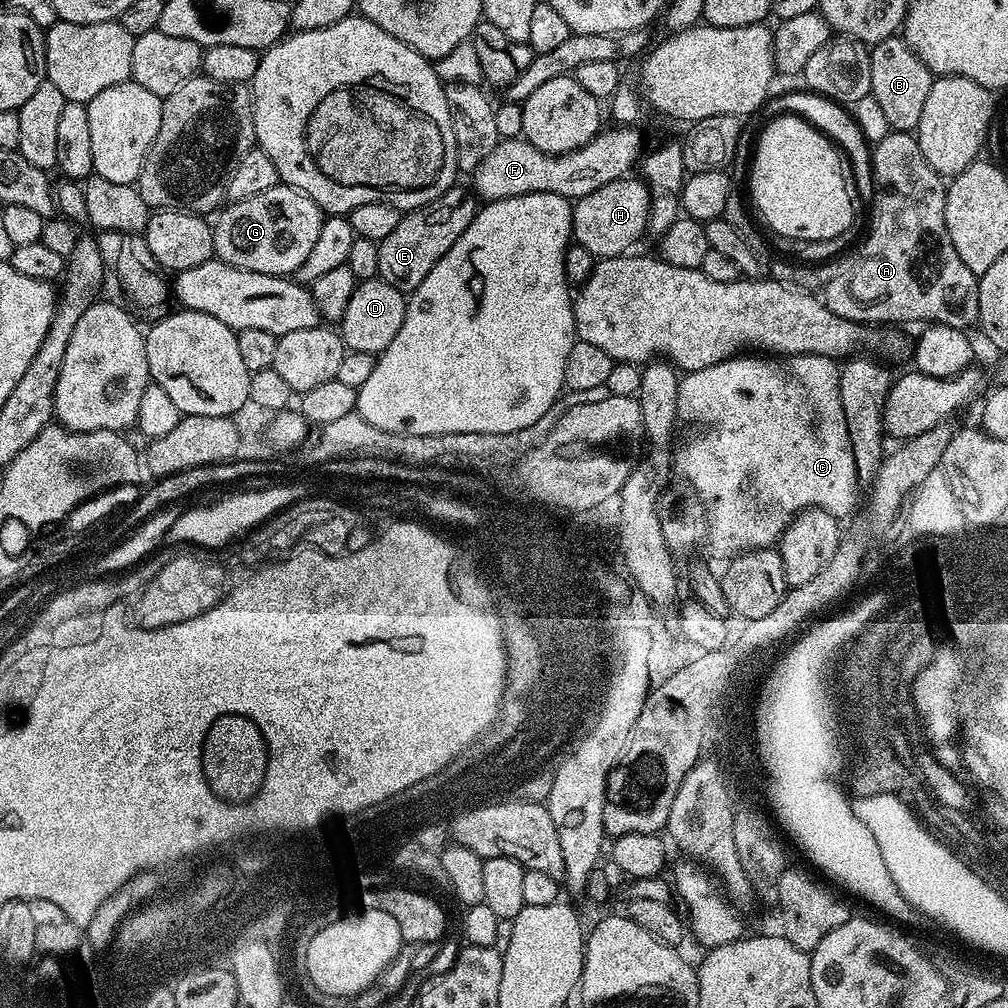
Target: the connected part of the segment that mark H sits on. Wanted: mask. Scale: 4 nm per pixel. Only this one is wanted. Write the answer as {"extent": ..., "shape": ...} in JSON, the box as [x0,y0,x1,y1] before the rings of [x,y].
{"extent":[572,177,651,259],"shape":[[[620,177],[590,194],[577,197],[572,204],[572,235],[575,243],[586,247],[595,259],[625,255],[647,231],[651,196],[643,179]]]}

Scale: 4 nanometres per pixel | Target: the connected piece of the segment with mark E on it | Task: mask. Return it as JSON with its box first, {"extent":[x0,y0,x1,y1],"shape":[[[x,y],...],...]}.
{"extent":[378,186,478,294],"shape":[[[453,186],[447,188],[434,202],[421,208],[405,211],[400,217],[398,226],[386,234],[386,238],[378,241],[378,276],[379,279],[390,282],[405,294],[413,290],[434,270],[434,266],[458,242],[458,238],[470,226],[478,211],[478,200],[467,187]]]}

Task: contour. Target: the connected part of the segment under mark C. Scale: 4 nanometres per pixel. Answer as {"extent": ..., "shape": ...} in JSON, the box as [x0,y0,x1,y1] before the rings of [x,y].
{"extent":[674,354,858,556],"shape":[[[802,354],[801,356],[791,357],[787,361],[788,368],[784,364],[775,364],[775,359],[764,358],[768,360],[740,360],[741,358],[729,358],[718,362],[714,366],[706,366],[697,372],[690,372],[680,376],[680,385],[678,386],[678,400],[676,406],[677,417],[681,421],[684,420],[697,420],[700,424],[705,424],[708,429],[705,432],[697,434],[693,440],[688,440],[684,444],[684,449],[679,453],[678,451],[674,456],[674,468],[677,473],[681,472],[684,475],[682,478],[683,483],[691,487],[697,492],[697,496],[704,496],[704,508],[708,508],[708,528],[712,528],[712,536],[708,536],[708,540],[712,540],[712,544],[716,544],[716,552],[731,552],[733,556],[737,555],[738,550],[755,550],[758,548],[771,548],[779,541],[780,535],[784,533],[784,526],[796,515],[797,512],[802,511],[804,508],[821,508],[826,510],[834,517],[843,518],[852,512],[852,507],[856,504],[856,484],[858,485],[858,477],[856,475],[856,467],[854,466],[854,454],[852,447],[848,444],[848,427],[846,426],[846,414],[842,414],[842,398],[840,397],[840,364],[837,363],[833,357],[823,356],[822,354]]]}

